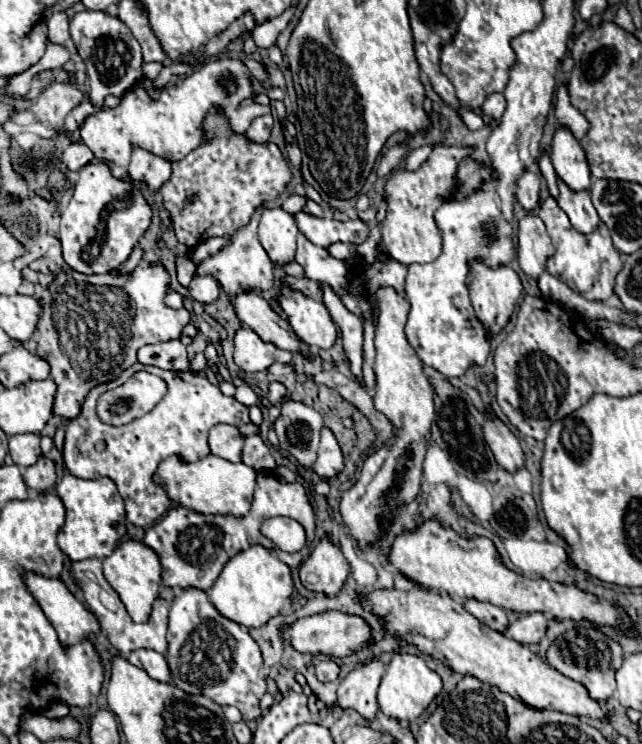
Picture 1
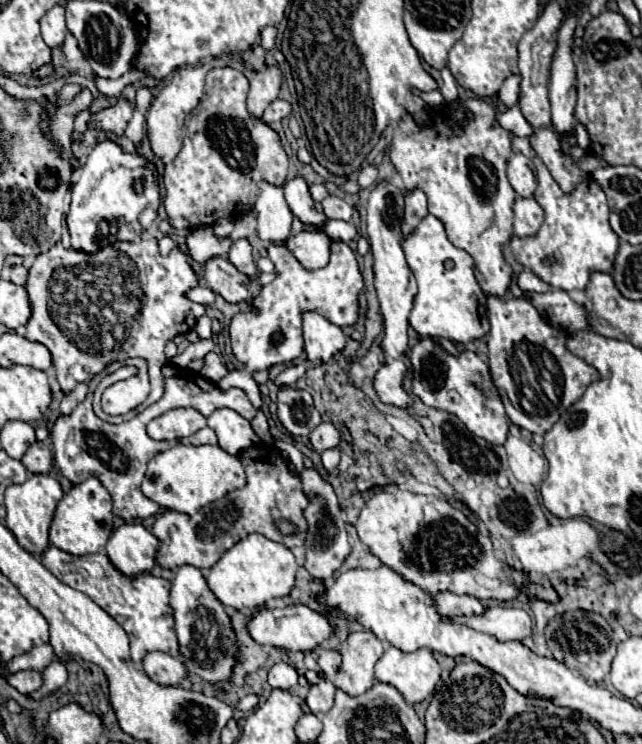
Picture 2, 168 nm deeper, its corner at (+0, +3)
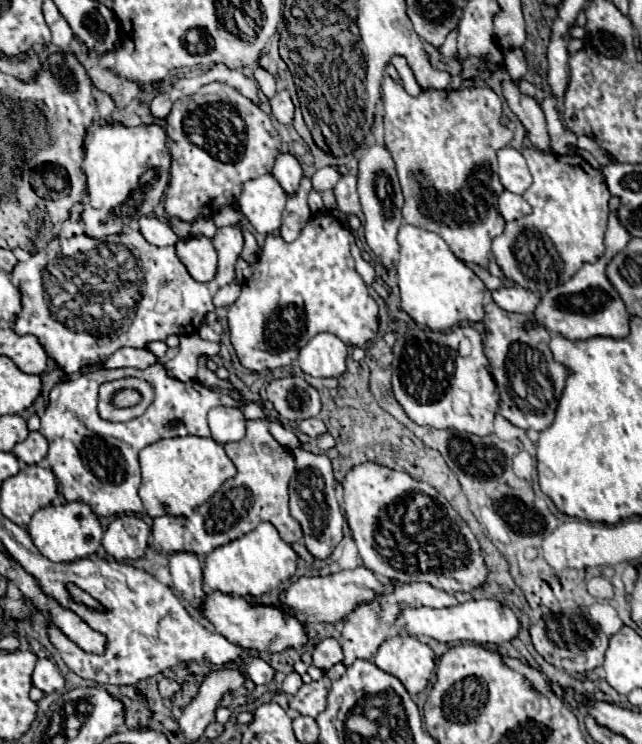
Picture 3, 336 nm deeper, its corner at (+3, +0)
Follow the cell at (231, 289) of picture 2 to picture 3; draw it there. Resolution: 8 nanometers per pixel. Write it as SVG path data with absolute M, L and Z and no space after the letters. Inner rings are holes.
M206 236L178 240L176 252L196 282L214 280L218 272L218 256L212 246L212 240L208 240Z

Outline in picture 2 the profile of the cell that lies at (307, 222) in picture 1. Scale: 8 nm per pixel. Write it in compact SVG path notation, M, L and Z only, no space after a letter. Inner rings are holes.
M297 175L297 177L287 179L283 185L283 191L285 191L285 201L287 201L289 209L303 223L311 223L311 225L319 225L319 227L327 223L325 213L315 211L313 201L311 201L311 193L309 193L309 185L303 177Z

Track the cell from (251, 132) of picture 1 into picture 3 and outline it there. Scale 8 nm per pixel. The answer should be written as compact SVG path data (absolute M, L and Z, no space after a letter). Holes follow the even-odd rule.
M288 90L278 92L278 94L270 100L270 106L272 106L272 116L274 116L280 124L292 124L294 104L292 104L292 100L290 100Z

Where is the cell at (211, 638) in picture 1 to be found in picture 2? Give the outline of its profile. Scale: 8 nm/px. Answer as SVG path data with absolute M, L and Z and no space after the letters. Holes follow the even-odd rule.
M183 565L175 571L175 579L171 585L171 607L175 611L175 631L179 637L179 647L181 653L187 657L187 669L209 683L229 681L237 653L235 633L221 601L207 587L201 569Z

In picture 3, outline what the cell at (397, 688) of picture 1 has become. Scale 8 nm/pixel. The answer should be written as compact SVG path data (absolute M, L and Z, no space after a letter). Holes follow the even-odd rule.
M392 636L374 654L374 664L396 676L410 696L420 694L434 670L434 652L414 636Z

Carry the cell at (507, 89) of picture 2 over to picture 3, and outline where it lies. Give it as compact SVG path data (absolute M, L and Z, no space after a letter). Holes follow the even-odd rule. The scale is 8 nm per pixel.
M510 50L508 54L506 54L506 62L504 62L504 66L506 66L506 72L510 74L510 78L514 80L514 82L520 82L522 78L524 78L524 74L526 74L526 60L524 60L524 52L522 50Z

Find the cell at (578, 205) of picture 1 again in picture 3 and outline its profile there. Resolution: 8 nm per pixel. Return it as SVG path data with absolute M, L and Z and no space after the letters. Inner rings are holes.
M504 82L504 98L506 98L510 110L522 122L532 146L540 152L550 152L550 136L548 136L546 120L542 116L538 102L534 98L520 94L516 82Z

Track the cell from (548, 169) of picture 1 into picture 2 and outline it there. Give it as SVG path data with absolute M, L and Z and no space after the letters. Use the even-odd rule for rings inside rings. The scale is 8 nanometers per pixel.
M517 103L507 111L507 113L499 113L497 115L497 125L501 125L503 129L511 131L513 135L519 135L519 137L529 137L533 133L531 125L525 121L521 109L517 109Z

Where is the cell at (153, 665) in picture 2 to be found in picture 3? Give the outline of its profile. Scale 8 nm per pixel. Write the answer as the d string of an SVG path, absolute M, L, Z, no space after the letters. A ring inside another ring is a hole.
M162 678L160 682L158 682L158 690L160 690L160 694L162 694L162 698L172 698L176 692L178 692L178 682L174 680L174 678Z

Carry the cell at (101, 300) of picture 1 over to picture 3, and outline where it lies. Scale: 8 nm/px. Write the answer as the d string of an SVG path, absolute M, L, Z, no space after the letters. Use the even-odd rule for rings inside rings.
M236 226L218 228L216 238L212 243L218 256L218 276L210 284L198 284L188 274L174 246L152 246L140 232L126 232L100 242L84 234L58 240L54 252L52 248L38 252L12 272L12 282L18 282L22 294L22 312L14 322L14 332L20 336L34 334L66 374L96 366L118 348L146 348L154 340L182 334L180 328L194 334L204 324L206 314L214 310L214 292L236 278L234 264L244 246L242 232ZM20 268L28 272L20 272Z

